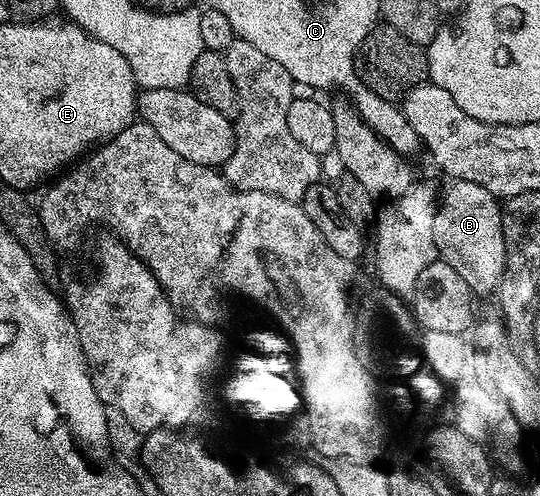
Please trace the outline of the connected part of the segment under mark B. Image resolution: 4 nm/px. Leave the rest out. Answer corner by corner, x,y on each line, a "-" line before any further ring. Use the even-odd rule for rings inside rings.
471,182
453,183
450,191
441,195
434,221
434,239
438,249
438,258
452,264
468,288
475,295
493,295
498,289
504,264
506,263
506,245
502,231
502,207
488,188

